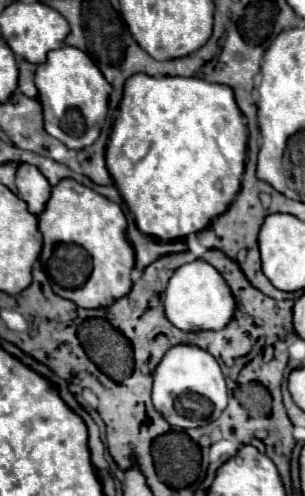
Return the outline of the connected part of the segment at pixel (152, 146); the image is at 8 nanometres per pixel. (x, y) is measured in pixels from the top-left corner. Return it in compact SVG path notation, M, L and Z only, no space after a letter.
M137 73L125 83L119 117L107 145L107 169L145 235L175 241L207 228L233 203L241 187L245 157L247 125L231 87L195 77L149 77L145 73Z

